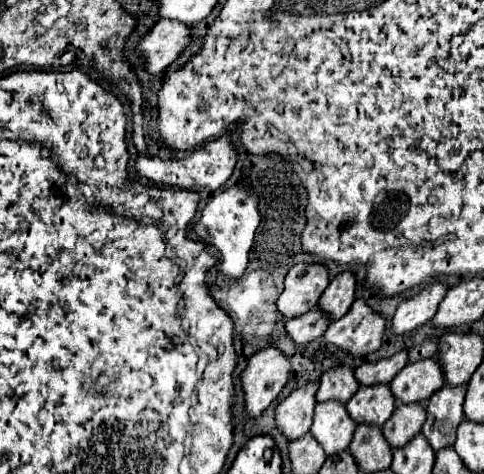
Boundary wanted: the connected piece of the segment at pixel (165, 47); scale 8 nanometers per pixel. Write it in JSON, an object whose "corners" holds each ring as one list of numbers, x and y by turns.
{"corners":[[160,19,146,35,138,39,138,53,144,57,148,73,156,75,166,69,188,45,188,25]]}

